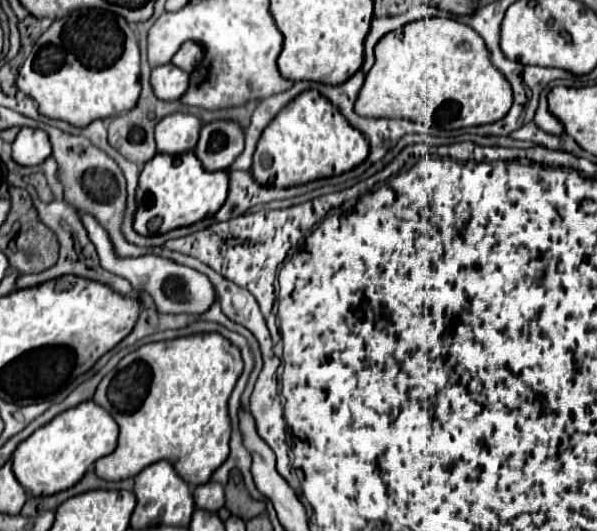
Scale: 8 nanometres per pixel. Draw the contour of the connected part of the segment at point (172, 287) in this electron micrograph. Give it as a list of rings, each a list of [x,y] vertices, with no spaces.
[[[82,216],[82,224],[88,230],[88,236],[92,240],[92,244],[98,250],[100,256],[100,266],[116,276],[126,278],[134,290],[146,292],[152,296],[156,310],[160,314],[204,314],[216,300],[216,292],[212,288],[212,284],[206,280],[204,274],[188,268],[188,266],[180,266],[168,258],[162,256],[154,256],[154,254],[146,254],[140,258],[118,258],[112,250],[112,242],[106,234],[106,230],[96,224],[96,220],[92,216]]]

